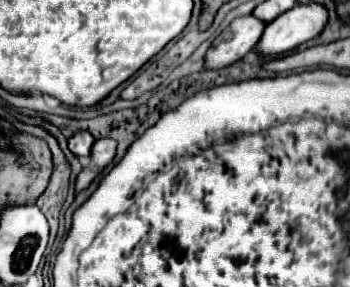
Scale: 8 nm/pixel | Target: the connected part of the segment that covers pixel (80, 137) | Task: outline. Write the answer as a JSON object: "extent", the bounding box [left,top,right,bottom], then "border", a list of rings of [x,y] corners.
{"extent":[69,130,93,156],"border":[[[85,130],[81,132],[75,132],[71,138],[69,138],[69,150],[75,154],[75,156],[89,156],[91,154],[91,146],[93,146],[93,136]]]}

